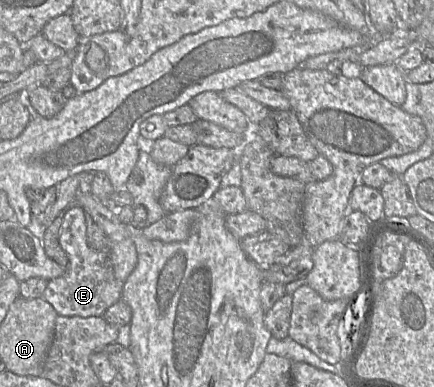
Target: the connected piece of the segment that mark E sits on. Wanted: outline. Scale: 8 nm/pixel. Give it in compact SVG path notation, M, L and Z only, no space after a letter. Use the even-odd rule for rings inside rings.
M73 205L63 211L59 243L67 254L69 264L62 276L48 282L42 297L60 316L103 316L110 306L121 299L124 284L115 278L109 250L97 251L88 246L82 208Z

